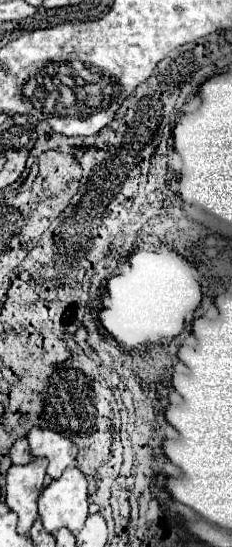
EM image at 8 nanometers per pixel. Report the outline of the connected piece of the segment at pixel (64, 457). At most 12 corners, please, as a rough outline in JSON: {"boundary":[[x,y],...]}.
{"boundary":[[51,429],[27,433],[33,457],[49,459],[47,475],[57,479],[75,463],[77,447]]}

